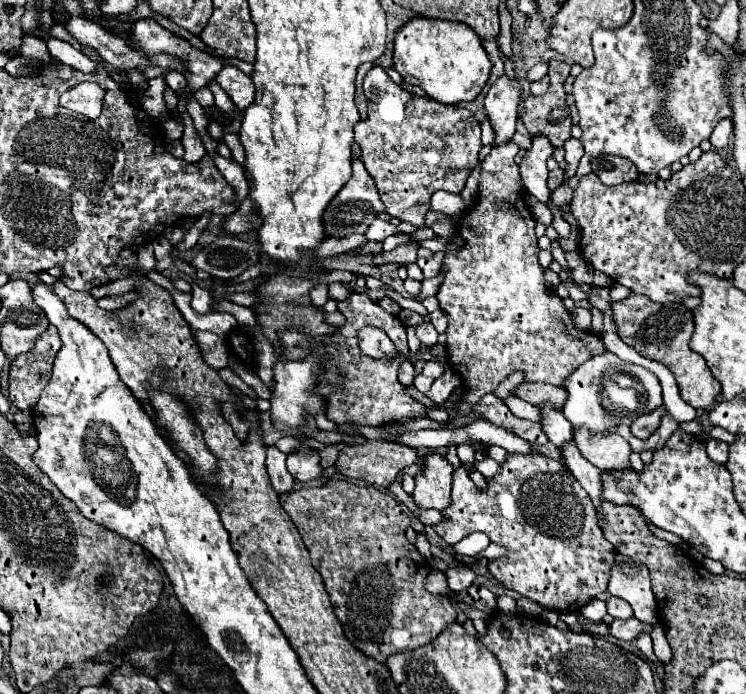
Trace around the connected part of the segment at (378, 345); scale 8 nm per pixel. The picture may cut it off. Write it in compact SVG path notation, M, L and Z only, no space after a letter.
M364 327L358 331L358 345L360 349L372 357L372 359L396 359L400 353L390 341L390 337L376 329L376 327Z

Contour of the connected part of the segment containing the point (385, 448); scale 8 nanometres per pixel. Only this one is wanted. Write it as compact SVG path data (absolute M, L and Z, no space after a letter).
M366 441L364 445L348 445L338 453L336 459L336 469L338 473L350 477L350 479L358 479L364 483L370 483L374 487L388 487L394 477L408 465L416 463L420 459L418 451L406 445L398 445L398 443L388 443L388 441Z

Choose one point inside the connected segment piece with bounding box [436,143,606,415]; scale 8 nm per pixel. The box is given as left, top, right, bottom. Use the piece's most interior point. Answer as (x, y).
(501, 316)

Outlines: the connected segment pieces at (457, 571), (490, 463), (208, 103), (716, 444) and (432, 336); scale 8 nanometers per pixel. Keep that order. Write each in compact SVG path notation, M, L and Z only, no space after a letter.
M462 565L450 567L450 569L446 571L448 587L450 587L454 593L460 593L460 591L464 591L466 587L470 587L474 579L476 579L476 573L474 573L472 569L468 569L468 567L462 567Z
M486 457L486 459L482 459L482 461L476 461L476 463L474 463L474 469L480 471L484 477L490 477L490 475L496 475L496 473L498 473L498 463L496 463L494 459Z
M208 87L198 89L198 91L194 93L194 99L196 99L196 101L198 101L198 103L204 108L209 108L214 105L214 96Z
M708 439L708 443L706 443L706 453L710 455L710 459L712 459L714 463L724 465L726 459L728 459L728 443L716 441L716 439Z
M420 323L416 327L416 335L418 335L420 343L426 345L426 347L432 347L432 345L438 343L438 333L436 333L436 329L434 329L432 323Z

